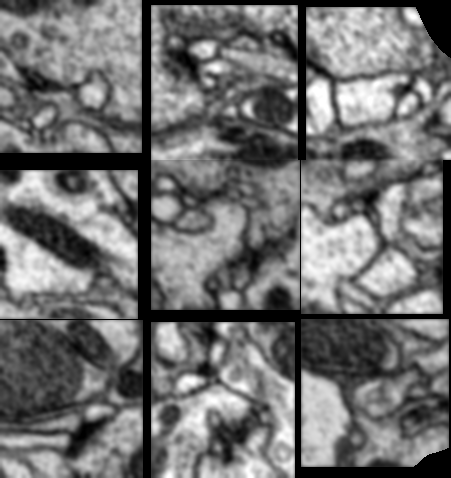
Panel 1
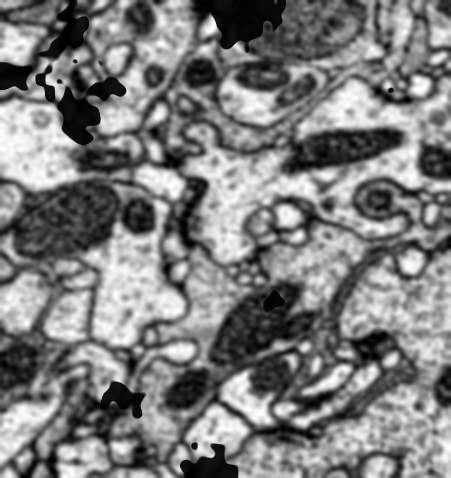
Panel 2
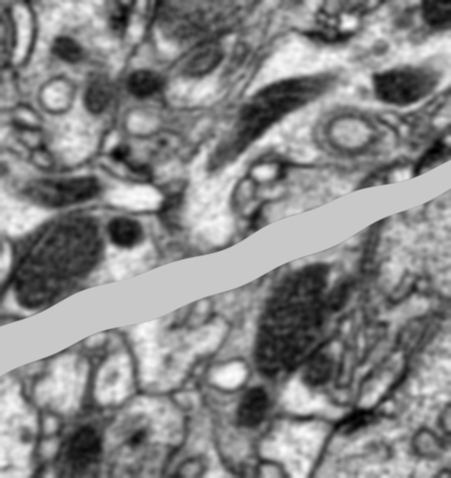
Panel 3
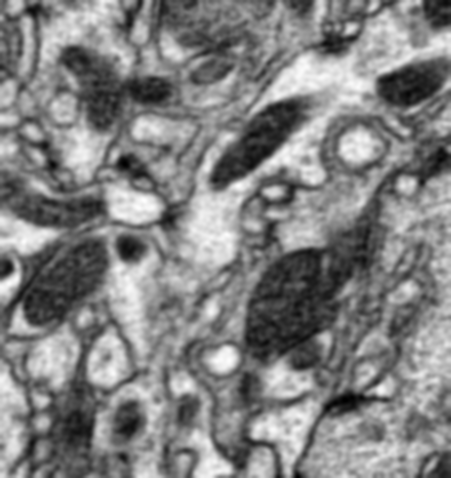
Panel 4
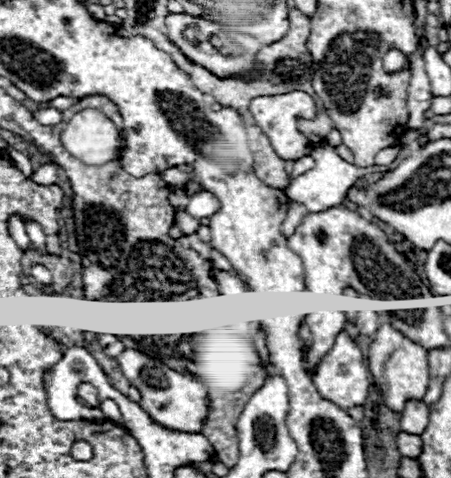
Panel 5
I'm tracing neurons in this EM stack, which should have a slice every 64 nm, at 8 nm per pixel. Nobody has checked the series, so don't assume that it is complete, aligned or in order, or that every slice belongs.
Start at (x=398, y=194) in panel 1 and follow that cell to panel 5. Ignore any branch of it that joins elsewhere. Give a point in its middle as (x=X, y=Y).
(x=24, y=28)

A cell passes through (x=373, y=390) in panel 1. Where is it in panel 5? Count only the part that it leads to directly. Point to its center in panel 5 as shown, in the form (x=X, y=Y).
(x=445, y=271)

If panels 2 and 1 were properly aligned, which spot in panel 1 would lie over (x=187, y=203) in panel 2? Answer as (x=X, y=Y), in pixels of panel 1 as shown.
(x=231, y=282)

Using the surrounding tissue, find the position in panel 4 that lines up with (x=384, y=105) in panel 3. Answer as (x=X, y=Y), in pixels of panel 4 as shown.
(x=387, y=111)

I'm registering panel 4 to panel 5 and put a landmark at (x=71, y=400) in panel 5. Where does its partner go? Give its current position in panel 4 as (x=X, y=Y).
(x=382, y=380)

